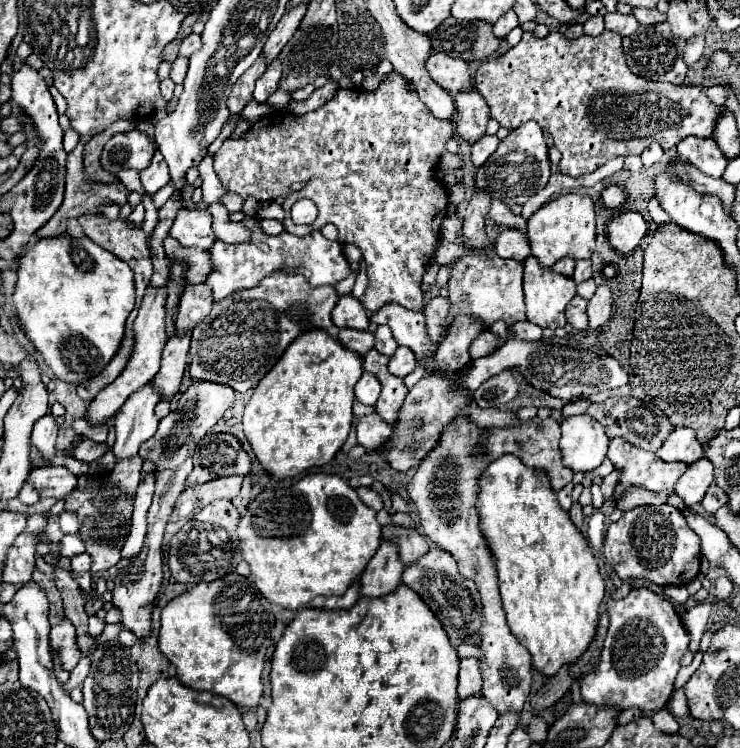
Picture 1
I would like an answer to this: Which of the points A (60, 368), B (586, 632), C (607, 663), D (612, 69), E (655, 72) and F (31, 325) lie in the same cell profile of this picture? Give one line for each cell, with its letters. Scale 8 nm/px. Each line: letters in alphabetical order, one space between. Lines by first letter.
A F
B
C
D
E

